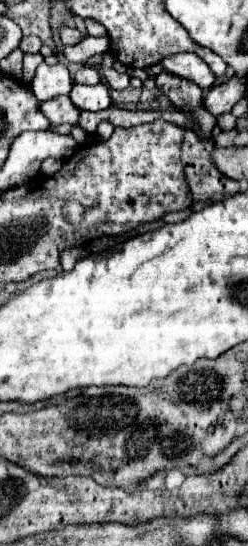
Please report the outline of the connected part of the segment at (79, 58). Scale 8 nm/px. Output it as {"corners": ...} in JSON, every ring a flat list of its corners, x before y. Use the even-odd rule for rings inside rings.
{"corners":[[87,36,83,38,83,42,79,42,77,46,65,46,63,48,63,54,69,62,87,62,91,56,95,54,105,54,109,52,109,42,107,42,107,36,99,36,99,38,93,38,93,36]]}

